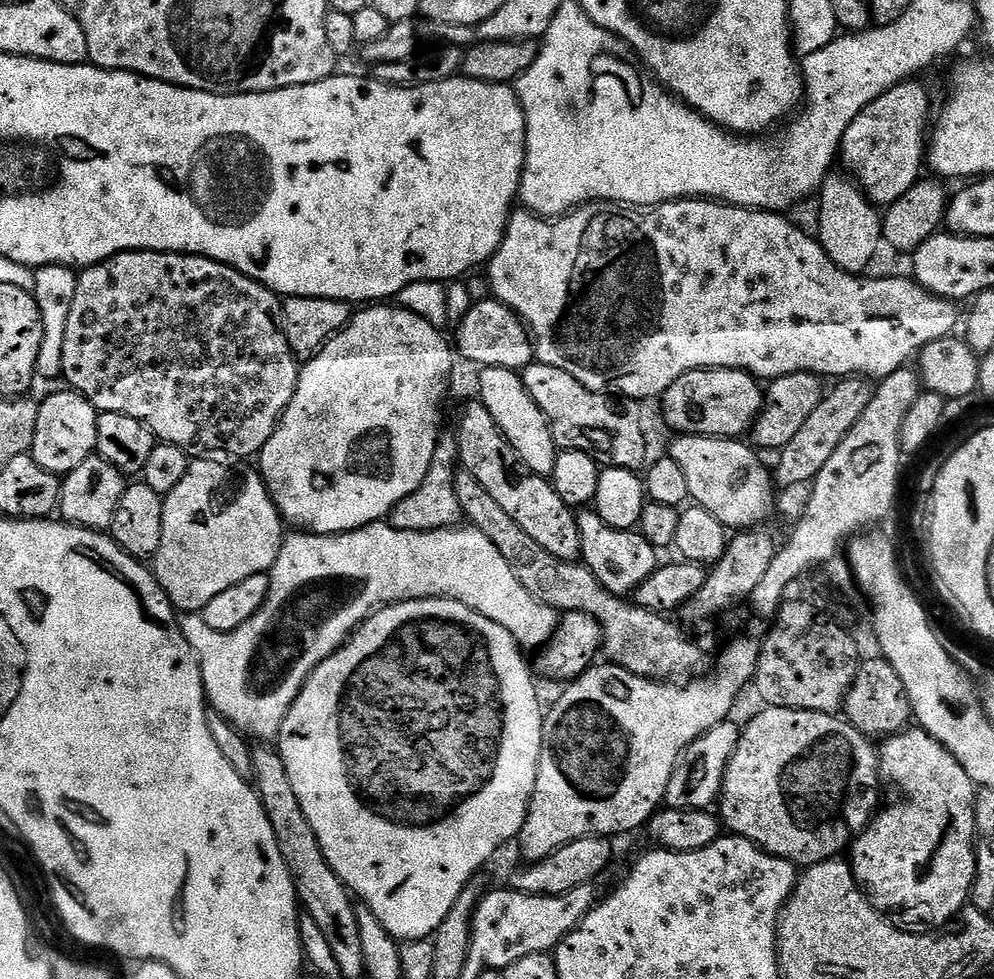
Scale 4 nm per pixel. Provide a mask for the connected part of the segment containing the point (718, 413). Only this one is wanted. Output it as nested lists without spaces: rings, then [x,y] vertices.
[[[732,368],[684,372],[663,394],[664,420],[676,434],[740,438],[751,429],[764,406],[765,395],[761,381],[749,372],[735,372]]]

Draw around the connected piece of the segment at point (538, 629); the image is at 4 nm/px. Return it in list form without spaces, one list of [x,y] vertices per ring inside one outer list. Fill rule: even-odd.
[[[377,522],[368,524],[365,528],[356,528],[353,532],[339,532],[336,536],[318,536],[303,530],[292,534],[296,536],[289,535],[284,545],[280,547],[277,558],[280,564],[275,561],[269,575],[268,596],[261,608],[248,621],[242,622],[232,632],[219,632],[211,629],[200,614],[186,612],[179,617],[182,634],[186,642],[190,642],[190,646],[196,652],[197,660],[200,661],[207,703],[249,738],[257,736],[260,739],[257,741],[272,742],[279,737],[282,722],[308,678],[308,660],[312,660],[312,656],[304,656],[303,663],[297,664],[296,671],[286,681],[284,688],[270,697],[249,695],[244,683],[245,668],[252,655],[252,648],[256,648],[256,640],[260,640],[260,636],[268,632],[268,624],[272,624],[272,612],[280,608],[280,600],[284,600],[284,596],[288,596],[288,592],[292,592],[296,584],[304,584],[304,580],[312,580],[312,576],[369,576],[368,592],[364,592],[364,604],[360,604],[360,608],[375,610],[385,604],[397,604],[400,600],[429,600],[432,596],[457,600],[470,606],[470,610],[490,618],[490,622],[498,622],[498,626],[510,630],[510,634],[521,649],[543,649],[556,632],[558,623],[556,609],[546,606],[541,600],[535,600],[526,591],[522,582],[518,582],[510,562],[506,562],[506,558],[489,536],[484,535],[475,526],[464,527],[449,526],[433,532],[407,532],[392,527],[391,523]]]

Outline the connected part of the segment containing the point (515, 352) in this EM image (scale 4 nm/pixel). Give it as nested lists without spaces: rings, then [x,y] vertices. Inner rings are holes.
[[[495,298],[475,301],[455,332],[454,348],[459,359],[461,356],[462,359],[469,360],[472,364],[480,364],[481,369],[522,370],[528,364],[533,363],[534,349],[524,322],[516,313],[510,311],[505,304],[501,304]]]

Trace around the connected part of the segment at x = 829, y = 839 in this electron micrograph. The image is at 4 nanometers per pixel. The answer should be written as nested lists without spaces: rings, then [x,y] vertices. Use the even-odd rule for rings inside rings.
[[[767,706],[761,707],[761,709],[761,712],[748,725],[746,723],[743,725],[738,746],[730,758],[727,770],[724,772],[724,785],[720,787],[718,797],[720,823],[731,835],[746,838],[750,842],[754,842],[763,852],[769,852],[770,855],[783,860],[790,860],[797,866],[811,866],[820,864],[823,860],[833,859],[837,855],[836,848],[847,849],[854,834],[863,832],[871,824],[872,817],[876,815],[881,807],[880,788],[882,789],[882,777],[877,745],[869,737],[860,733],[854,725],[831,712],[807,712],[806,710],[770,708]],[[832,819],[836,819],[840,824],[828,824]],[[812,843],[821,844],[824,848],[803,848],[800,845]]]

